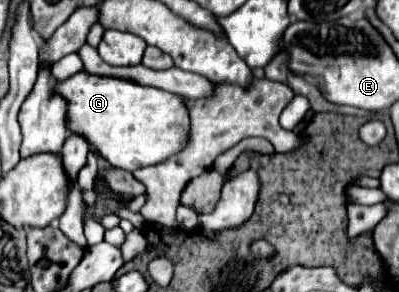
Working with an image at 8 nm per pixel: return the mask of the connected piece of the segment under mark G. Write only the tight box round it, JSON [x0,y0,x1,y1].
[55,70,191,172]

